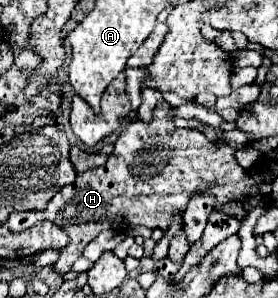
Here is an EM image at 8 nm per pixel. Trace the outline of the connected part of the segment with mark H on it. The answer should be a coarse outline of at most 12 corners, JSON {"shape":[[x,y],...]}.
{"shape":[[166,101],[38,221],[70,241],[104,229],[168,231],[196,187],[244,177],[234,149],[176,129]]}

